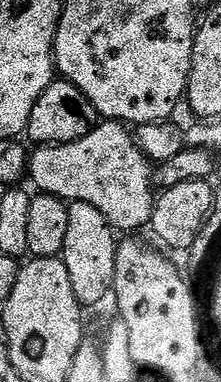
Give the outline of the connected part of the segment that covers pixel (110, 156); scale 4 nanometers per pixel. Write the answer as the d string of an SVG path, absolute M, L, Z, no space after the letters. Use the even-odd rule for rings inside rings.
M100 121L97 122L96 128L91 131L86 137L82 137L78 141L73 143L57 143L55 145L40 145L37 146L31 152L28 161L28 175L30 176L30 183L32 183L37 188L37 192L53 195L59 199L65 200L68 203L85 203L86 205L94 205L94 209L98 209L98 213L102 213L102 217L106 217L106 221L111 225L112 230L117 233L123 233L123 231L128 231L124 233L136 233L139 227L147 228L152 221L152 211L156 207L157 196L154 194L154 184L153 184L153 164L145 157L140 151L140 147L136 144L133 132L129 130L125 124L117 123L115 121Z

